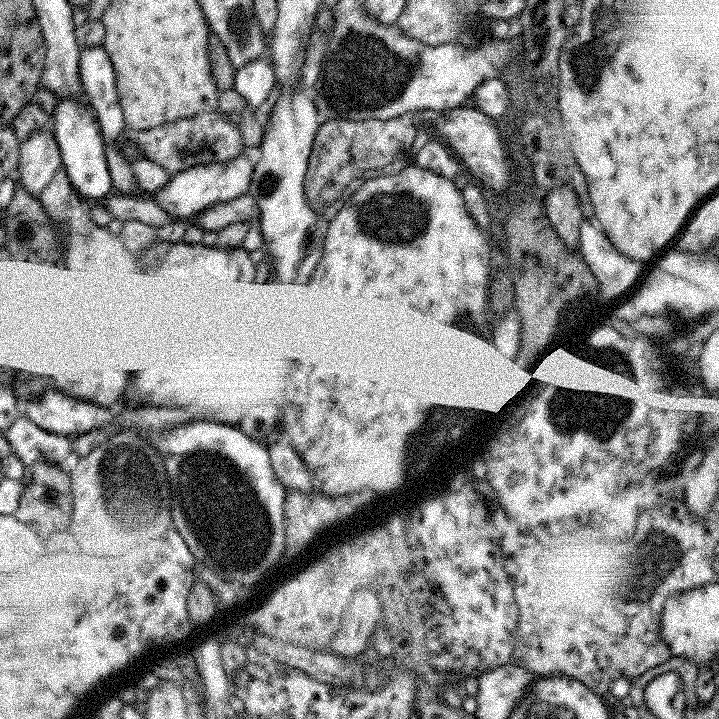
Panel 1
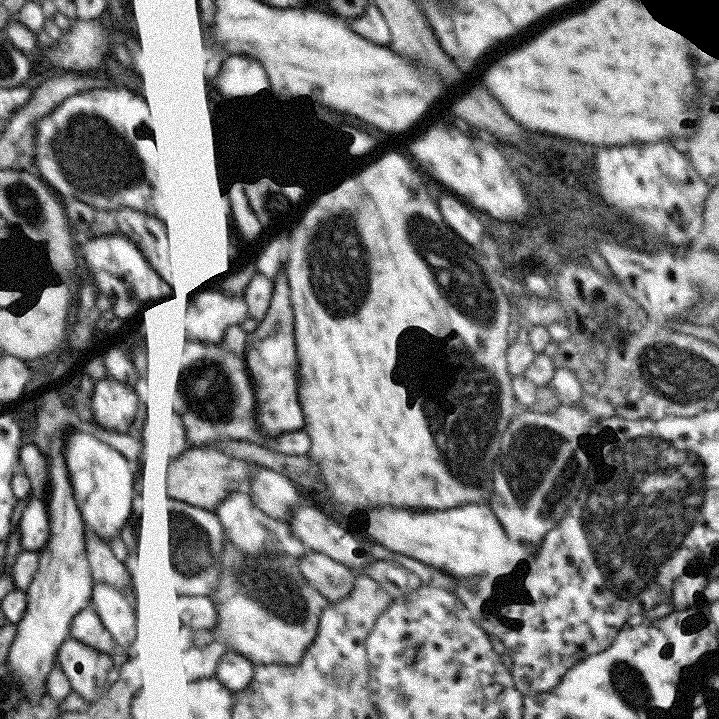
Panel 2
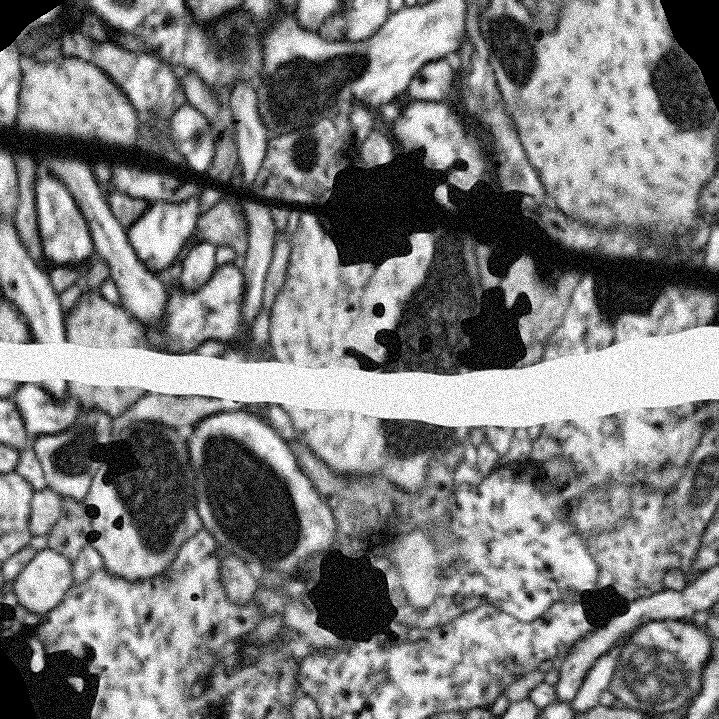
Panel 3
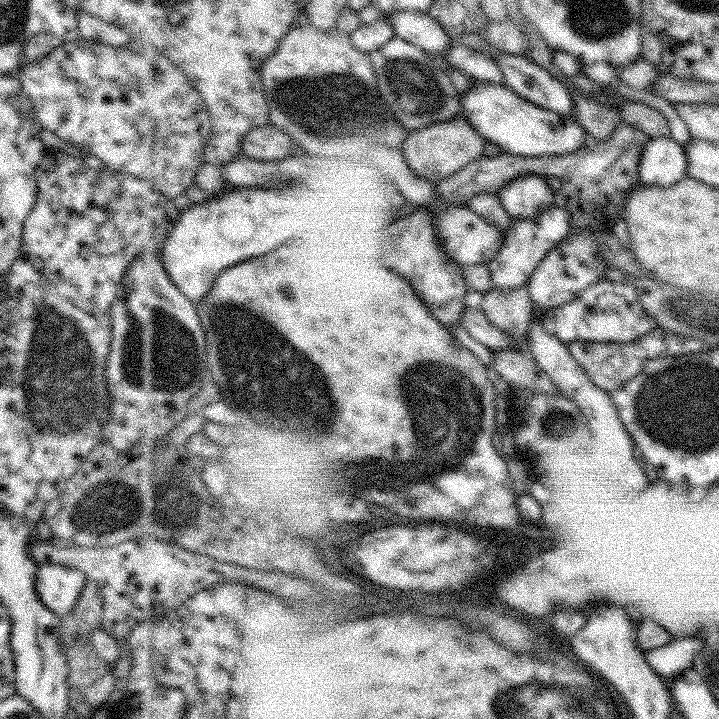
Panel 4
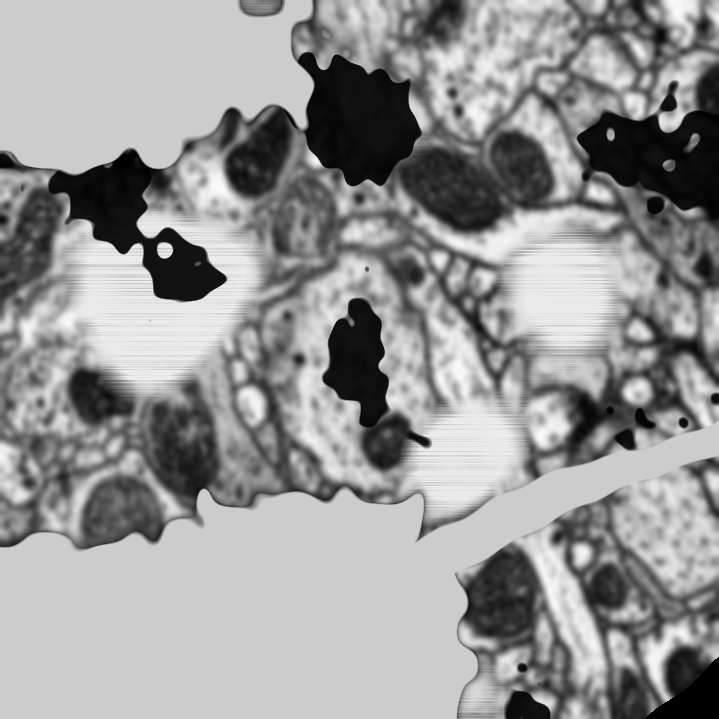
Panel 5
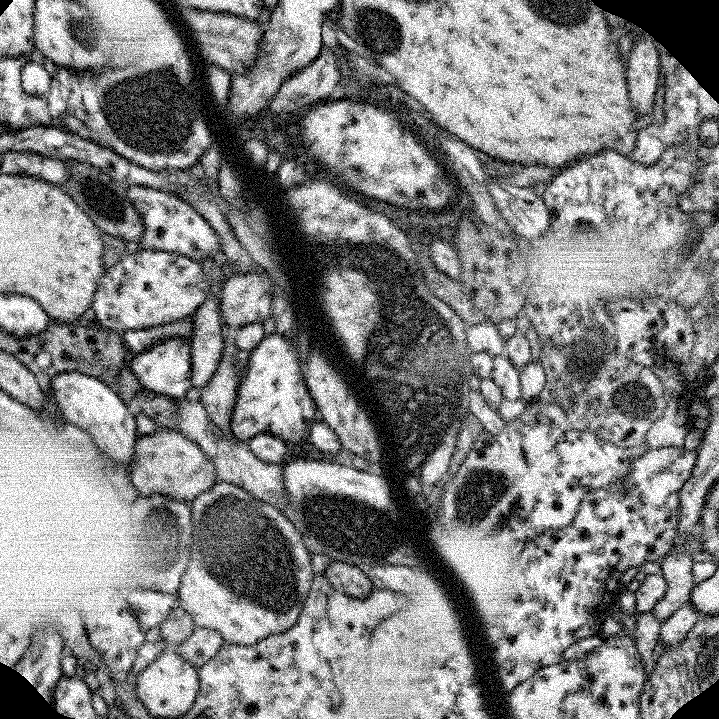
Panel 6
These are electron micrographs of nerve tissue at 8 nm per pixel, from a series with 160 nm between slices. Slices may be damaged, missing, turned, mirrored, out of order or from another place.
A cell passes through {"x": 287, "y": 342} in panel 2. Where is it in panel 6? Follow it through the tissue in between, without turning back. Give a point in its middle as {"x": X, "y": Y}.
{"x": 269, "y": 395}

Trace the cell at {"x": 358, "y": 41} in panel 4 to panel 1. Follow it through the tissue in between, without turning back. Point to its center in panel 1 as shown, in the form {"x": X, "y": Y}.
{"x": 7, "y": 492}

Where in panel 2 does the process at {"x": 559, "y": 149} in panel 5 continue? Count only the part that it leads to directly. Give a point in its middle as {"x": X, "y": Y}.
{"x": 265, "y": 609}

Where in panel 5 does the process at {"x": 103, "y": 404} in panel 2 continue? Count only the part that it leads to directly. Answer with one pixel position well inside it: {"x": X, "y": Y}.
{"x": 551, "y": 419}

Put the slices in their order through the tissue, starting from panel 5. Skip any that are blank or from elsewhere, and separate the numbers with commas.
5, 1, 3, 6, 4, 2

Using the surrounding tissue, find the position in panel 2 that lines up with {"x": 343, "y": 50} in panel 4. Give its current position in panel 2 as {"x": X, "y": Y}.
{"x": 215, "y": 615}

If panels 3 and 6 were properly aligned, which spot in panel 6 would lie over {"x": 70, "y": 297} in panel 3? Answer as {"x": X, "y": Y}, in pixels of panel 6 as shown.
{"x": 103, "y": 441}

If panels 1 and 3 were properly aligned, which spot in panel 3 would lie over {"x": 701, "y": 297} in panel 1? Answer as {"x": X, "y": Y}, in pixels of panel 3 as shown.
{"x": 685, "y": 238}

